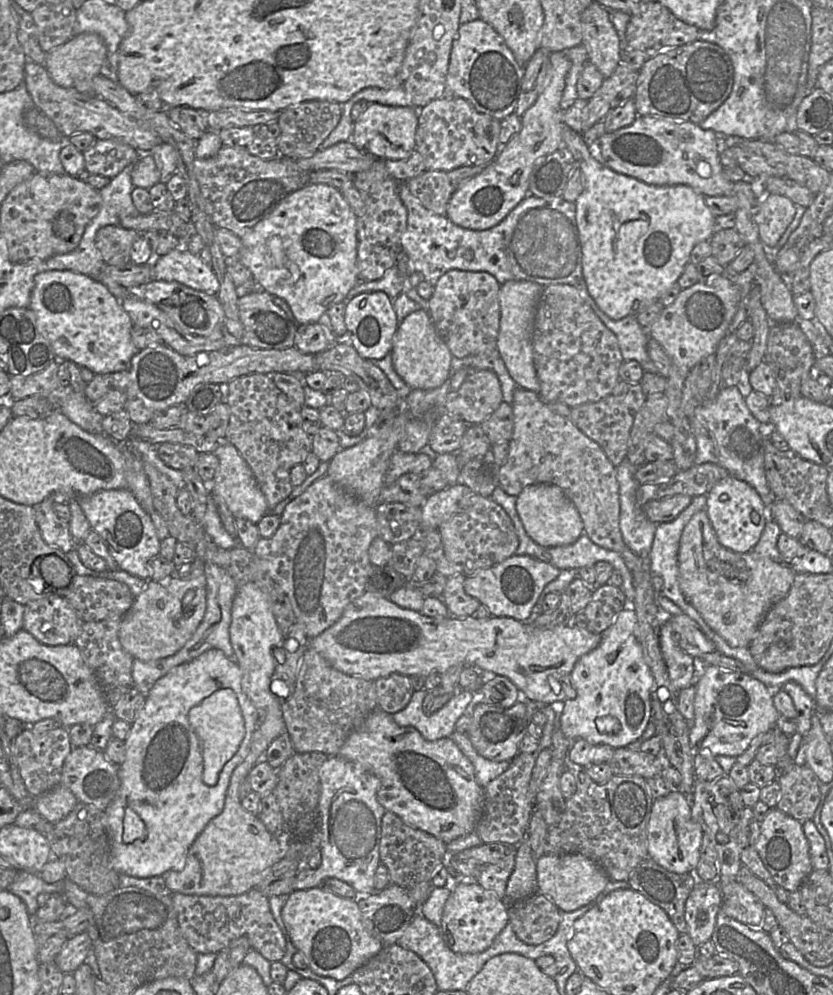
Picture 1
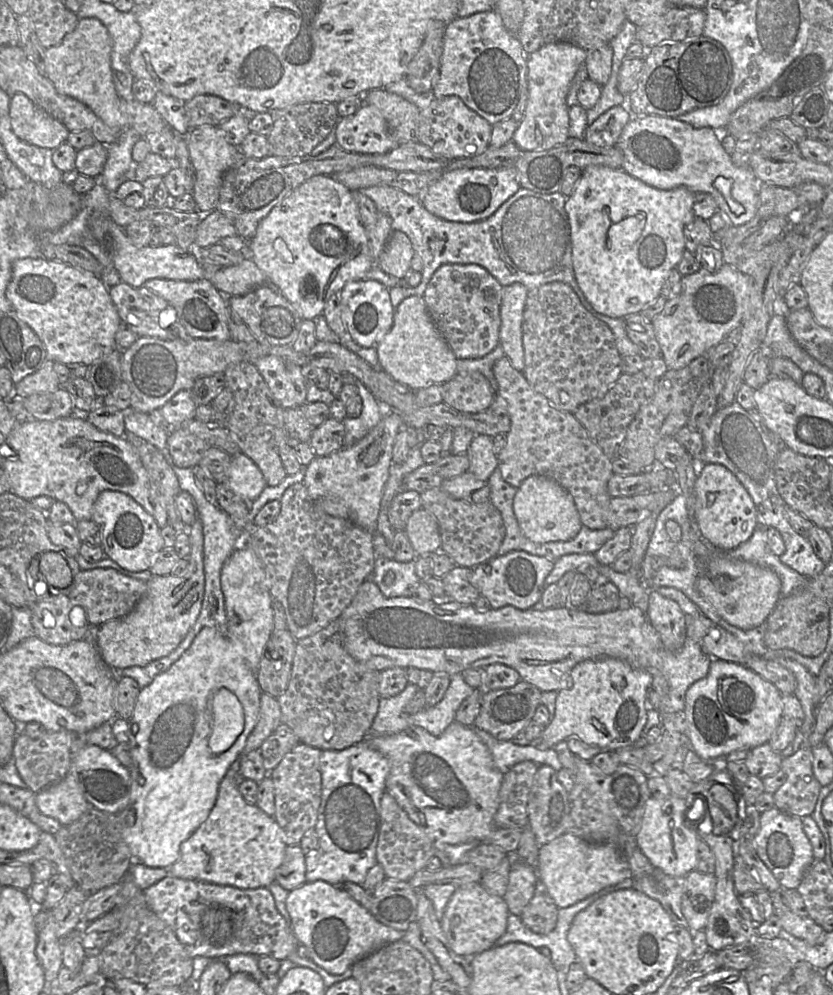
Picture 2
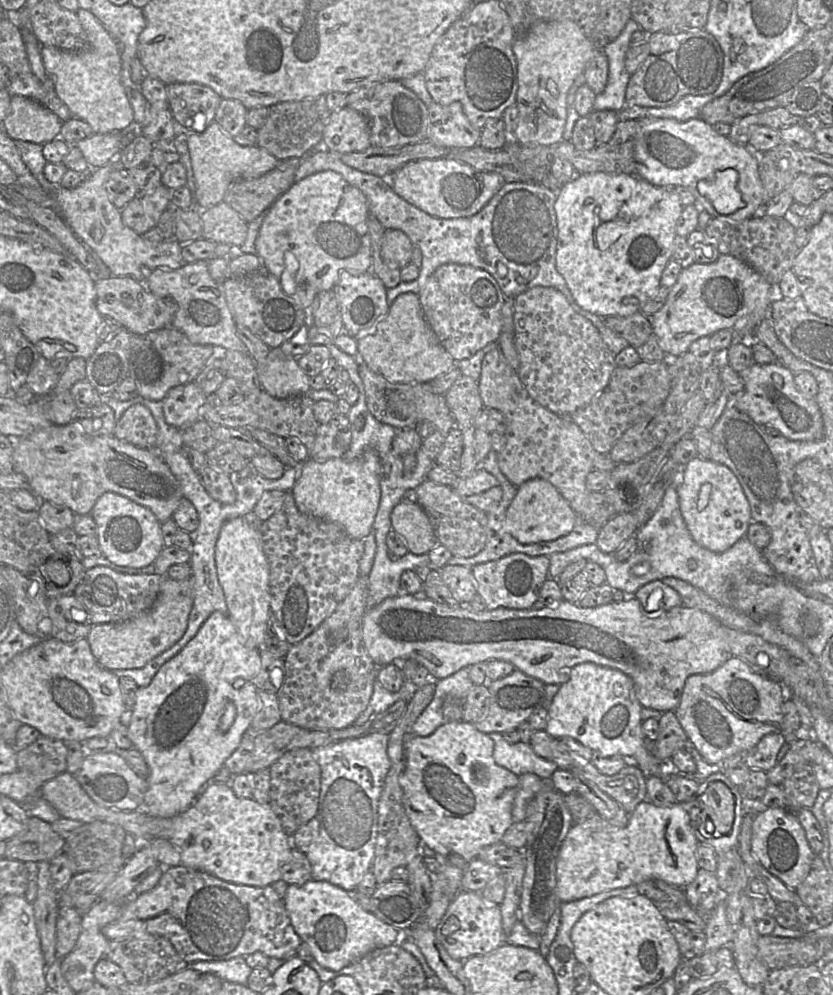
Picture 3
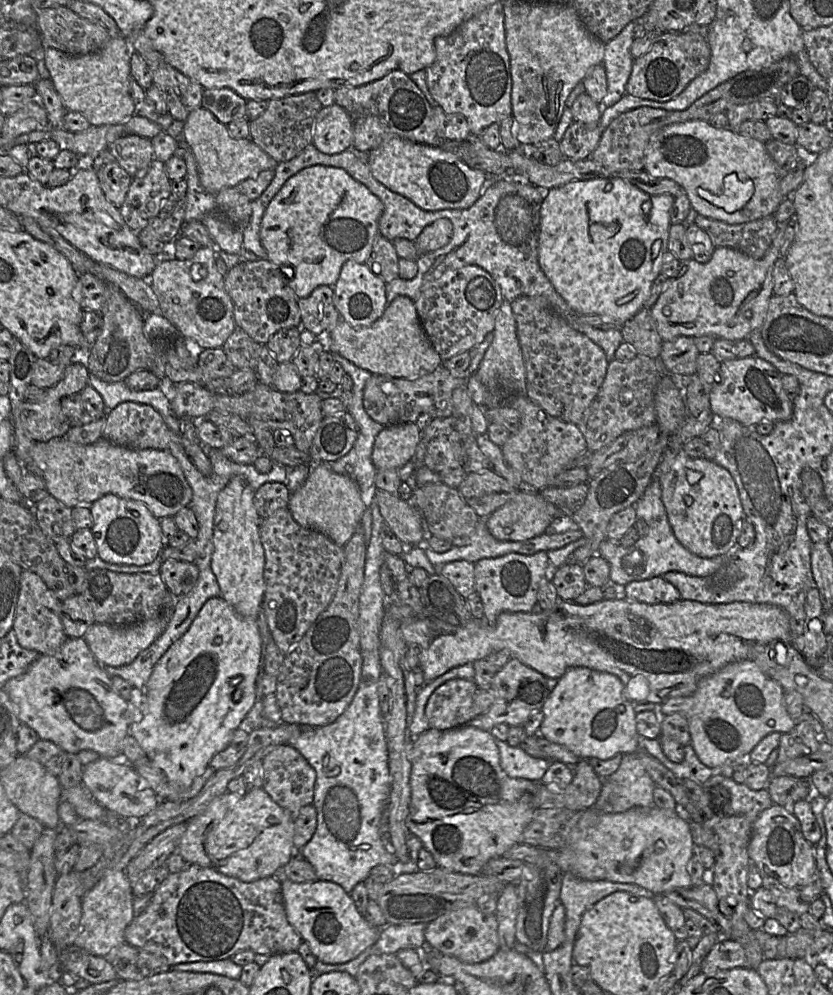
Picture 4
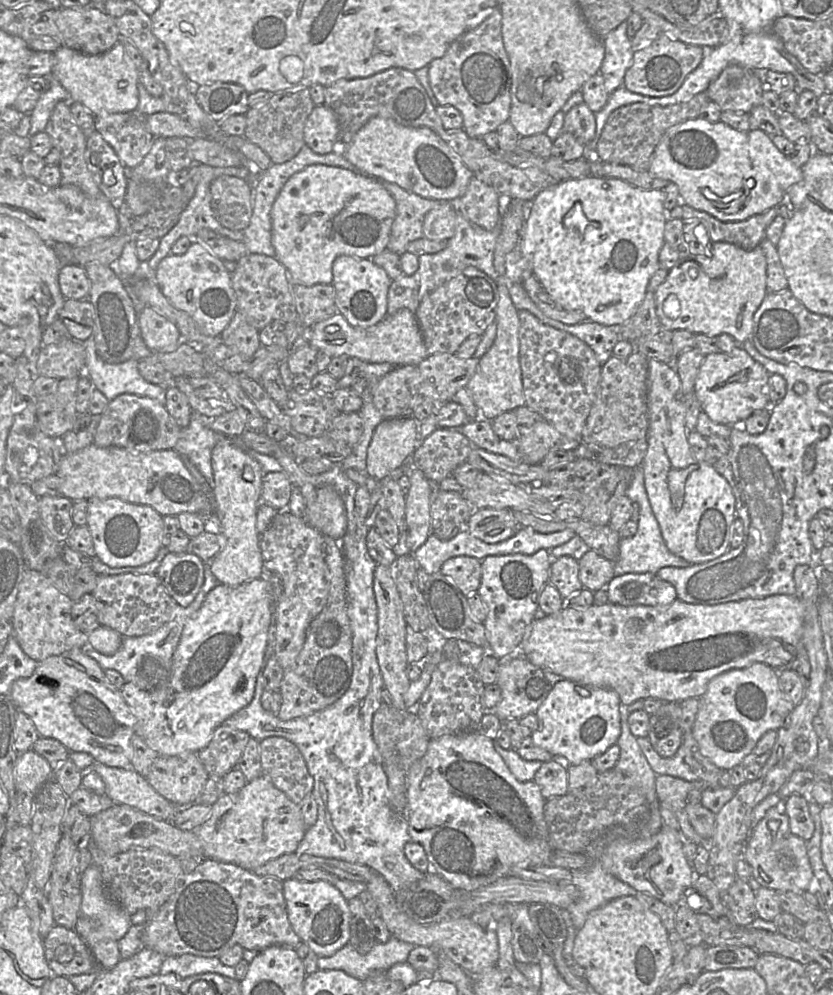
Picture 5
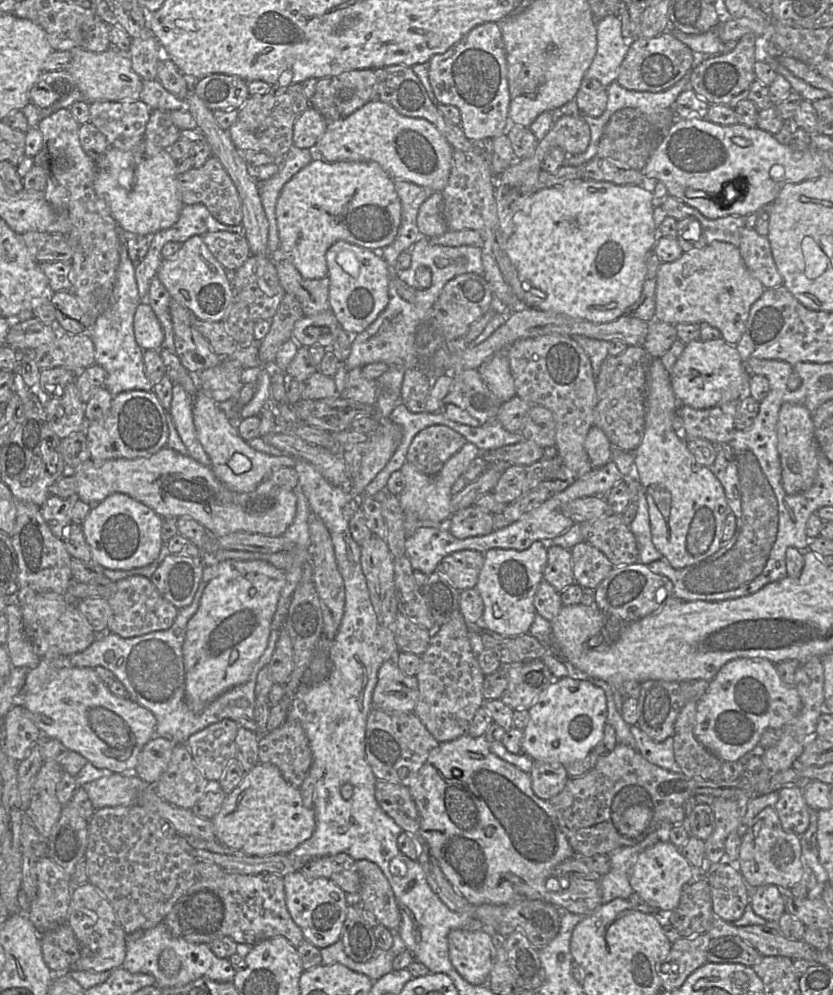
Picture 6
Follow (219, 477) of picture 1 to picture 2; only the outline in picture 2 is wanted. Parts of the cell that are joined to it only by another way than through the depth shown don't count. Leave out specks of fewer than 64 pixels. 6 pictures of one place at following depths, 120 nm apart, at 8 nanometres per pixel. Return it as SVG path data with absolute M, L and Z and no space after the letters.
M241 452L231 456L224 483L246 503L256 500L267 486L258 466Z

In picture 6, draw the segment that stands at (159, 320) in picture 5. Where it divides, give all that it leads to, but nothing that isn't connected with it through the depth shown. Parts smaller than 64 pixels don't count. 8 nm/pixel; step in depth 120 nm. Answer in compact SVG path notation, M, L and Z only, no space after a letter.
M141 302L134 315L134 335L143 351L159 351L164 341L163 328L152 308Z

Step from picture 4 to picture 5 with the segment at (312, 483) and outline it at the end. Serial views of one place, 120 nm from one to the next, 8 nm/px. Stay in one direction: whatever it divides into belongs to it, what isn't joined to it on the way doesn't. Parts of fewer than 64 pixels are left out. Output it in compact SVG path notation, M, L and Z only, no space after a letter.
M331 485L316 488L316 498L308 504L304 520L324 536L340 541L347 532L348 520L344 502Z

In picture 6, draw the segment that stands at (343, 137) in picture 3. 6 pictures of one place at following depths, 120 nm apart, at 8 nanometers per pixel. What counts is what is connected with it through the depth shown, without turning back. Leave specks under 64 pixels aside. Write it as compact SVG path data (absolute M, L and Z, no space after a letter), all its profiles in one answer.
M308 107L293 126L293 146L300 149L313 149L327 129L323 116L314 108Z

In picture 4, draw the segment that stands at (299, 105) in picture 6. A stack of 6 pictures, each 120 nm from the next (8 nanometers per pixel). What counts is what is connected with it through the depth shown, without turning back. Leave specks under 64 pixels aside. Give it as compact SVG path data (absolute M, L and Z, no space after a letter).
M313 91L269 100L266 110L249 122L249 139L278 163L289 161L312 144L315 118L321 108Z

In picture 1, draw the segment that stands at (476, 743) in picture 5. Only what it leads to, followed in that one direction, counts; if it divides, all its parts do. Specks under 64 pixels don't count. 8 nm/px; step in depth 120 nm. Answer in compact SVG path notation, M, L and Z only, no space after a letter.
M380 708L374 710L347 737L338 755L379 778L378 802L407 825L425 831L444 843L474 831L482 814L484 788L476 782L471 761L450 737L426 740L415 727L396 724L392 715Z

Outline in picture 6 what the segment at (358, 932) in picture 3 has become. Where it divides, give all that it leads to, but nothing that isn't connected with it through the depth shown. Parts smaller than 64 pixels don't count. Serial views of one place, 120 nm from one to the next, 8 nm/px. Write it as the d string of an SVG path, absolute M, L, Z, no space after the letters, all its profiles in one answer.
M301 871L285 875L283 882L287 910L301 929L304 939L319 949L340 940L342 926L347 915L346 893L329 879L309 878Z

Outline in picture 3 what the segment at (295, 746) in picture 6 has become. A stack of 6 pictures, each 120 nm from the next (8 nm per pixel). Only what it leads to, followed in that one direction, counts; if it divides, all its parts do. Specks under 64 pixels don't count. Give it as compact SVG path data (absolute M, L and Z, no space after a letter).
M309 748L286 752L270 767L269 806L278 816L285 833L291 837L301 826L315 818L321 791L321 769Z

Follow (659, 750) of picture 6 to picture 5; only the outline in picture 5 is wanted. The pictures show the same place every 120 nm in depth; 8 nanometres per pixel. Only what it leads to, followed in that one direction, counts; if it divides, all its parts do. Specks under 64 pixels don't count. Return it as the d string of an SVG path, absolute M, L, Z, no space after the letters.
M637 737L637 742L657 775L669 775L689 782L700 781L684 760L685 747L680 747L673 757L663 758L658 754L647 737Z

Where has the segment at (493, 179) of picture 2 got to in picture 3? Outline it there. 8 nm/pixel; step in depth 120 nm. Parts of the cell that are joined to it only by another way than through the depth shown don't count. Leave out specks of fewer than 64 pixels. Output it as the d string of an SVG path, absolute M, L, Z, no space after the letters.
M452 157L410 161L388 176L389 186L401 198L437 218L460 218L476 214L505 183L496 172L477 171Z

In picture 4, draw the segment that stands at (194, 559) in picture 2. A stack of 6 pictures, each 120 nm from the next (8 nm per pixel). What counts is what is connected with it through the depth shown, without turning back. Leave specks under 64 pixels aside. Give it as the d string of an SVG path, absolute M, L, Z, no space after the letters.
M172 605L165 608L160 616L142 623L126 626L116 626L94 623L84 636L90 651L101 665L119 667L130 664L137 655L149 647L165 630L172 615Z

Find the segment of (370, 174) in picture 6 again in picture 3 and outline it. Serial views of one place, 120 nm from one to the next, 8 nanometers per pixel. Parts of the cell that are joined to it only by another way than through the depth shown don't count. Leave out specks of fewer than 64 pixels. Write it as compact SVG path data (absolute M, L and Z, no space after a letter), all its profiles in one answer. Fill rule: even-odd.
M335 171L316 172L296 181L265 213L255 241L257 255L262 258L262 267L271 273L279 281L283 291L305 310L318 293L335 287L341 271L348 271L352 275L371 272L369 215L364 194ZM287 251L295 256L296 263L286 265L284 255Z

